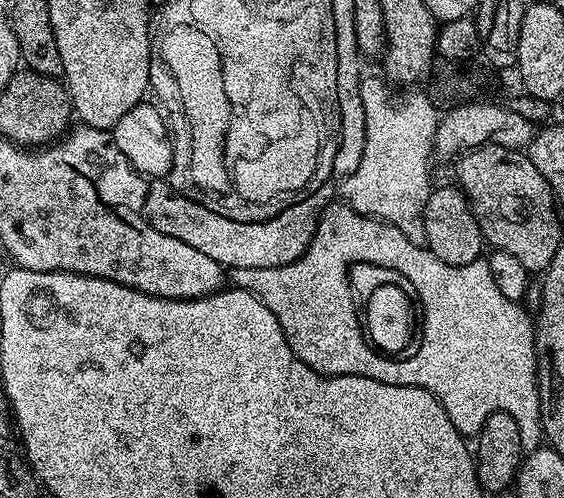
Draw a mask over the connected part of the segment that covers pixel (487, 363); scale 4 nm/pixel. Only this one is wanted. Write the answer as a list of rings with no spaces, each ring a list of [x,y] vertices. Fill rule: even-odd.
[[[345,201],[337,202],[327,202],[326,208],[323,209],[322,215],[318,219],[316,233],[312,237],[308,249],[296,261],[292,261],[288,265],[276,265],[275,267],[231,267],[228,271],[229,282],[241,291],[252,293],[260,301],[264,301],[264,305],[268,305],[268,309],[272,309],[276,321],[280,321],[280,329],[284,333],[284,337],[288,341],[288,345],[292,349],[294,356],[300,361],[304,361],[304,365],[312,368],[317,375],[372,377],[372,381],[384,381],[388,385],[408,385],[409,387],[428,389],[428,393],[432,393],[432,397],[436,397],[436,401],[440,401],[440,405],[444,405],[444,413],[448,413],[452,425],[456,425],[456,429],[463,437],[477,436],[478,432],[482,430],[484,421],[488,421],[488,417],[492,417],[492,413],[503,411],[513,417],[516,425],[520,425],[523,452],[529,453],[535,451],[544,439],[542,434],[542,410],[540,409],[540,397],[538,396],[538,358],[536,357],[536,349],[534,348],[535,320],[531,316],[530,319],[526,316],[526,311],[522,308],[523,304],[504,297],[504,293],[500,293],[500,289],[496,286],[496,280],[492,277],[492,269],[488,269],[485,258],[480,257],[468,265],[460,265],[459,267],[456,265],[448,265],[444,261],[440,261],[440,257],[432,254],[429,247],[425,245],[412,245],[412,241],[408,241],[408,237],[404,237],[404,233],[400,233],[400,229],[388,225],[383,219],[371,219],[369,215],[356,213]],[[371,262],[389,264],[390,267],[395,267],[395,269],[397,267],[406,267],[406,275],[414,275],[416,287],[421,292],[422,299],[425,300],[426,355],[414,355],[414,359],[410,359],[410,363],[386,363],[386,359],[378,359],[377,355],[371,355],[370,351],[362,346],[362,341],[358,337],[358,328],[356,322],[354,322],[354,313],[351,311],[349,298],[346,296],[347,275],[353,263]]]

